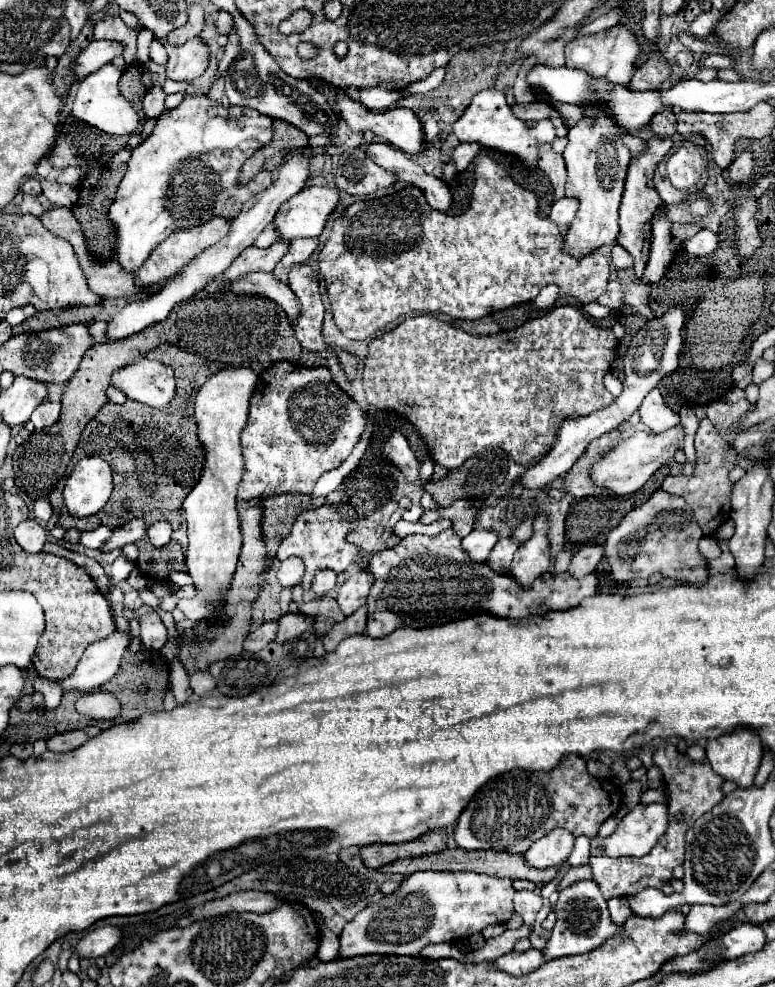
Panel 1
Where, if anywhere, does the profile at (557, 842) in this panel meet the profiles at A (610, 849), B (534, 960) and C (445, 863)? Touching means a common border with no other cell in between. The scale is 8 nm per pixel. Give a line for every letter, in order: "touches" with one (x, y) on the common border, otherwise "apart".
A: apart
B: apart
C: touches (537, 867)

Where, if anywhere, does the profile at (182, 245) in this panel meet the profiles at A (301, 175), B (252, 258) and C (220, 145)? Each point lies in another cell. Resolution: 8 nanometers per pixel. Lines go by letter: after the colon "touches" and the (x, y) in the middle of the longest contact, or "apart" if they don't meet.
A: touches (205, 249)
B: apart
C: touches (179, 229)

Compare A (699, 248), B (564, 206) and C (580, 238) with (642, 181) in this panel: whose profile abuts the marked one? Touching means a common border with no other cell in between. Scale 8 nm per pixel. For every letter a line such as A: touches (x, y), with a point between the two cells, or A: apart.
A: apart
B: apart
C: touches (621, 199)

